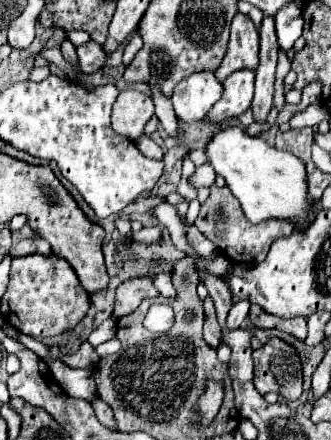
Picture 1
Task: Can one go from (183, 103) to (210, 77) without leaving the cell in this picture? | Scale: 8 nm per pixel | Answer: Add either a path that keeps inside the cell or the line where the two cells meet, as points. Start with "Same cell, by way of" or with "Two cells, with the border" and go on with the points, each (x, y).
Same cell, by way of (203, 100)

